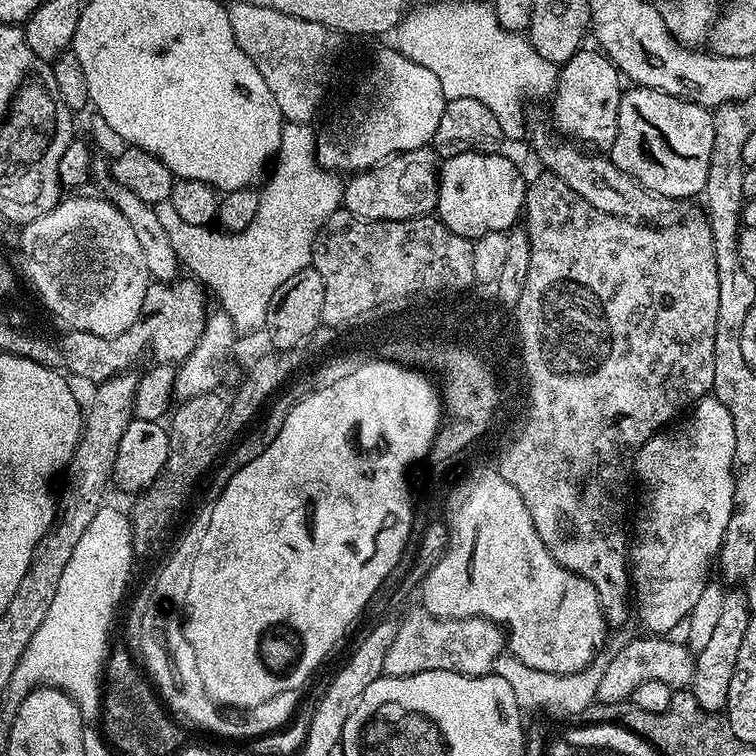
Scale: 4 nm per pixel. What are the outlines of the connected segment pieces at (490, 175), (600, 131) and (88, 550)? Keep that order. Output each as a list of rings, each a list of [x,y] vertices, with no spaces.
[[[467,152],[449,156],[439,165],[440,185],[435,215],[454,234],[475,242],[486,234],[517,227],[524,210],[526,176],[505,154]]]
[[[581,47],[580,51],[574,53],[565,64],[559,65],[556,87],[553,88],[550,97],[553,120],[551,123],[561,137],[583,142],[601,153],[608,154],[614,146],[618,128],[618,102],[622,91],[622,77],[608,56],[595,47],[588,47]]]
[[[102,506],[98,514],[94,514],[94,522],[86,526],[86,534],[74,546],[74,554],[70,554],[70,562],[66,562],[66,570],[62,570],[62,579],[58,582],[58,590],[54,593],[54,602],[50,602],[50,610],[46,610],[46,618],[42,618],[42,626],[34,630],[34,638],[30,638],[30,646],[22,654],[14,678],[10,678],[8,688],[2,694],[5,717],[12,717],[21,702],[38,687],[58,688],[65,692],[78,706],[82,718],[86,722],[100,719],[102,703],[102,677],[104,675],[104,659],[110,651],[108,635],[112,632],[112,619],[116,616],[116,607],[128,588],[128,575],[132,572],[132,556],[134,556],[132,539],[132,521],[116,508]]]

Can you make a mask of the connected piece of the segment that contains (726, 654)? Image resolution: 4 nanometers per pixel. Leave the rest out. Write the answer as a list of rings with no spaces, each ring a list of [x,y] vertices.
[[[739,590],[725,591],[722,598],[722,611],[714,629],[710,642],[702,646],[700,652],[695,653],[694,674],[690,691],[694,698],[698,698],[698,706],[708,712],[720,712],[730,704],[730,678],[734,678],[734,662],[738,662],[738,649],[742,647],[742,638],[746,634],[746,622],[754,614],[748,606],[748,599]]]

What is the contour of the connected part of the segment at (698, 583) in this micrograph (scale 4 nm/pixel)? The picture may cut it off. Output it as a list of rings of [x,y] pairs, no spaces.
[[[715,394],[703,396],[702,399],[691,405],[690,411],[683,418],[663,427],[655,432],[647,442],[637,450],[634,457],[634,476],[640,479],[640,488],[644,491],[644,501],[640,504],[640,513],[636,516],[636,528],[630,532],[630,584],[634,589],[634,608],[640,611],[640,620],[645,624],[647,631],[652,634],[671,633],[678,622],[688,619],[688,615],[694,610],[694,602],[702,595],[702,590],[710,582],[708,571],[717,563],[720,547],[726,534],[726,526],[732,517],[734,494],[736,493],[736,482],[734,479],[734,461],[736,458],[736,439],[734,438],[734,418],[730,418],[730,410],[722,406],[722,402]]]

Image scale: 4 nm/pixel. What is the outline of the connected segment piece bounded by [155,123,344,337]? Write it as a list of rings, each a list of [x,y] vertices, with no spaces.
[[[285,123],[280,135],[280,149],[276,152],[274,163],[263,181],[264,188],[259,189],[258,215],[250,222],[250,226],[246,226],[246,230],[234,233],[223,230],[212,232],[213,229],[209,226],[193,226],[190,222],[182,222],[171,200],[163,200],[161,204],[155,205],[158,219],[162,222],[167,237],[170,238],[179,263],[185,269],[188,267],[193,272],[189,273],[201,285],[207,286],[210,292],[212,287],[213,294],[220,299],[219,307],[228,315],[241,337],[265,331],[264,323],[266,314],[270,310],[270,298],[274,298],[274,290],[278,290],[278,286],[282,286],[286,278],[294,278],[298,270],[311,265],[312,243],[316,240],[320,227],[328,221],[330,214],[341,211],[344,184],[337,173],[328,171],[318,162],[317,133],[312,132],[312,127],[311,123]]]

